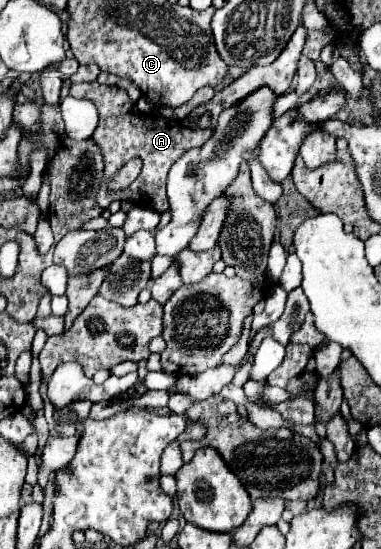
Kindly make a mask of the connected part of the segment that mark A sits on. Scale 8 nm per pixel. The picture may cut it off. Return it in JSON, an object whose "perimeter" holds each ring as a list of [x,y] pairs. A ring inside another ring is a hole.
{"perimeter":[[[82,82],[82,84],[70,84],[70,96],[76,98],[86,98],[94,102],[100,114],[100,122],[92,134],[92,138],[102,146],[104,152],[104,162],[106,162],[106,180],[110,180],[120,168],[122,162],[128,162],[130,158],[140,156],[144,162],[144,168],[136,182],[120,192],[104,192],[100,188],[98,202],[102,208],[106,208],[114,198],[116,200],[132,200],[134,204],[150,206],[156,212],[166,212],[168,210],[168,200],[166,200],[166,176],[174,160],[178,160],[186,150],[202,146],[212,130],[190,130],[180,126],[176,120],[166,120],[166,118],[156,118],[150,122],[142,122],[142,116],[136,108],[136,104],[128,98],[128,94],[116,86],[102,86],[98,82]]]}

